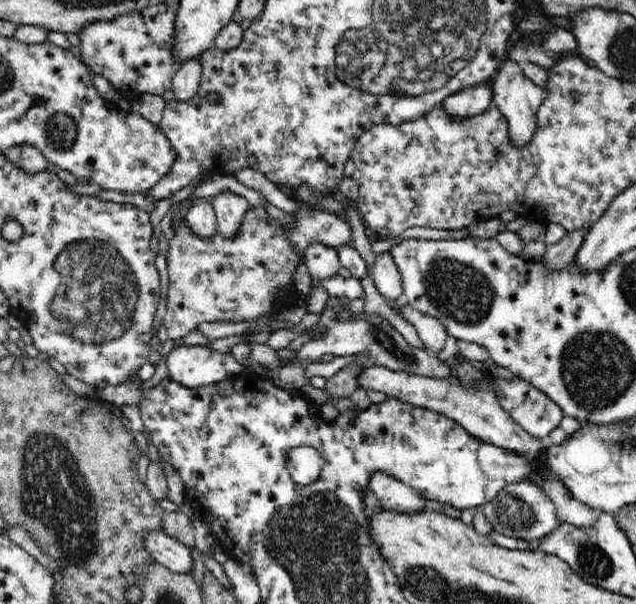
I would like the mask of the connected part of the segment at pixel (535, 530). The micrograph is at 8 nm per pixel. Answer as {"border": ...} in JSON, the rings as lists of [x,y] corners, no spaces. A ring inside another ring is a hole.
{"border":[[[531,481],[507,483],[494,497],[484,503],[479,511],[487,517],[492,530],[499,534],[532,542],[555,530],[555,527],[558,527],[561,522],[553,501],[548,498],[542,488]]]}

